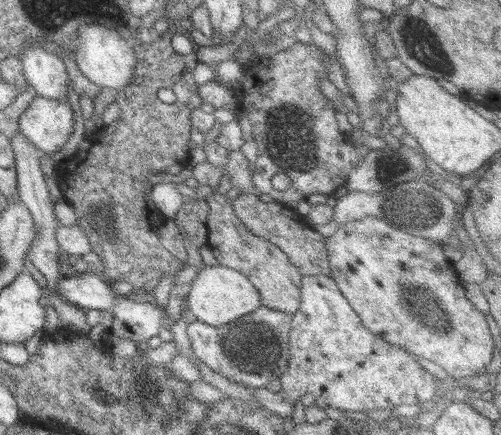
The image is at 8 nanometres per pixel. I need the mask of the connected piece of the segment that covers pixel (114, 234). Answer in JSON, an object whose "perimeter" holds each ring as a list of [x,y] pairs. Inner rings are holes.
{"perimeter":[[[160,33],[159,36],[155,36],[155,39],[152,42],[145,42],[138,46],[137,51],[139,53],[140,61],[137,63],[135,68],[135,77],[133,78],[133,83],[130,86],[127,86],[125,90],[118,91],[115,102],[118,103],[120,107],[120,116],[118,120],[111,122],[110,124],[104,125],[102,128],[99,128],[96,132],[93,132],[90,135],[86,135],[83,138],[83,142],[78,147],[78,150],[73,156],[70,156],[68,159],[63,158],[62,162],[58,163],[56,175],[61,180],[61,192],[63,194],[66,203],[70,205],[75,211],[77,219],[77,224],[80,229],[84,230],[88,241],[90,242],[90,247],[92,252],[96,253],[100,257],[99,264],[99,274],[105,280],[106,283],[114,284],[116,281],[124,281],[130,284],[133,288],[133,293],[139,297],[139,299],[151,298],[151,295],[154,292],[156,286],[160,282],[160,279],[164,275],[175,275],[181,269],[185,268],[185,264],[182,264],[180,260],[176,260],[172,254],[166,248],[163,248],[160,244],[160,240],[157,236],[158,226],[164,222],[164,217],[159,213],[156,206],[153,204],[153,201],[150,200],[150,190],[152,191],[153,185],[150,183],[150,178],[154,175],[160,175],[161,172],[168,172],[168,174],[179,174],[182,170],[189,166],[189,152],[188,144],[191,142],[191,112],[200,107],[203,103],[199,92],[197,91],[198,85],[194,82],[192,71],[194,67],[199,63],[194,56],[191,55],[181,55],[176,53],[171,46],[171,43],[168,39],[163,39]],[[159,88],[170,88],[175,93],[176,101],[172,104],[167,104],[160,99],[158,99],[156,93]]]}

